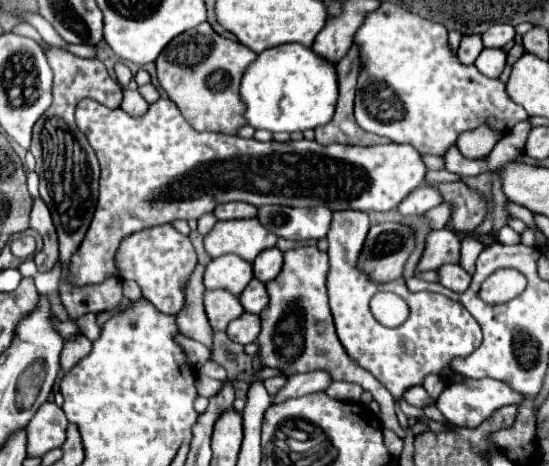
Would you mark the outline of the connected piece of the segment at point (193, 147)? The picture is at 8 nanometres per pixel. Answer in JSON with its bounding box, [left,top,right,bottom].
[67,99,427,287]

